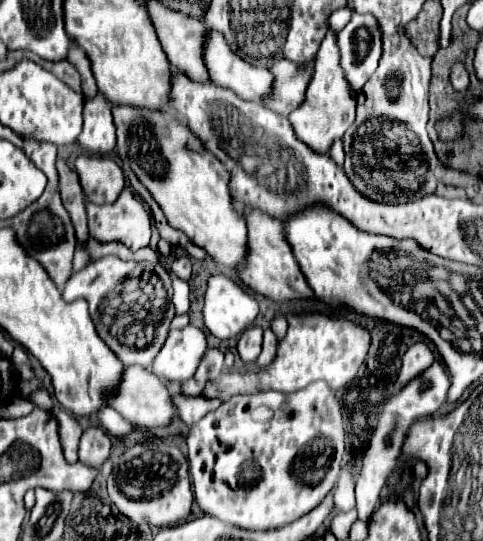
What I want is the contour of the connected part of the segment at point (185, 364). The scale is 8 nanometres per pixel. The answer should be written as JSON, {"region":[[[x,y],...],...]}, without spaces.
{"region":[[[196,326],[170,330],[164,348],[152,364],[154,374],[172,382],[192,378],[194,372],[198,370],[198,362],[202,362],[206,346],[206,336]]]}

